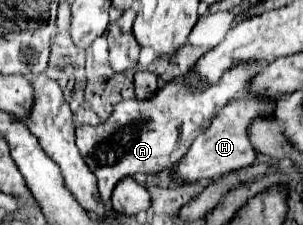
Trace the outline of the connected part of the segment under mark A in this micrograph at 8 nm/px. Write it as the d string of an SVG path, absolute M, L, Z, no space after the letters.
M236 65L224 75L224 79L220 79L218 85L204 91L186 89L182 87L182 79L174 79L148 99L128 99L118 103L108 121L96 127L78 127L76 147L80 149L90 171L98 177L100 199L104 203L110 201L114 183L128 175L156 175L174 167L184 157L196 135L208 127L216 111L246 91L252 75L254 65Z

